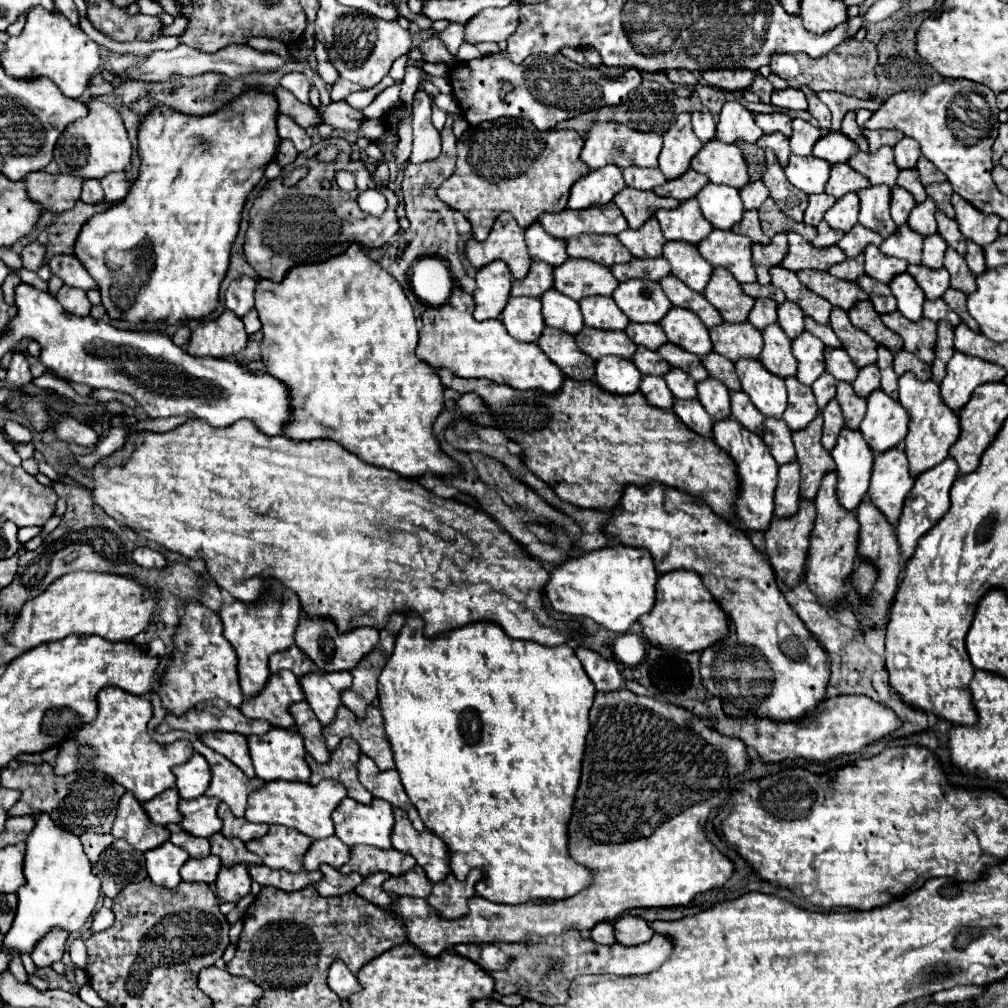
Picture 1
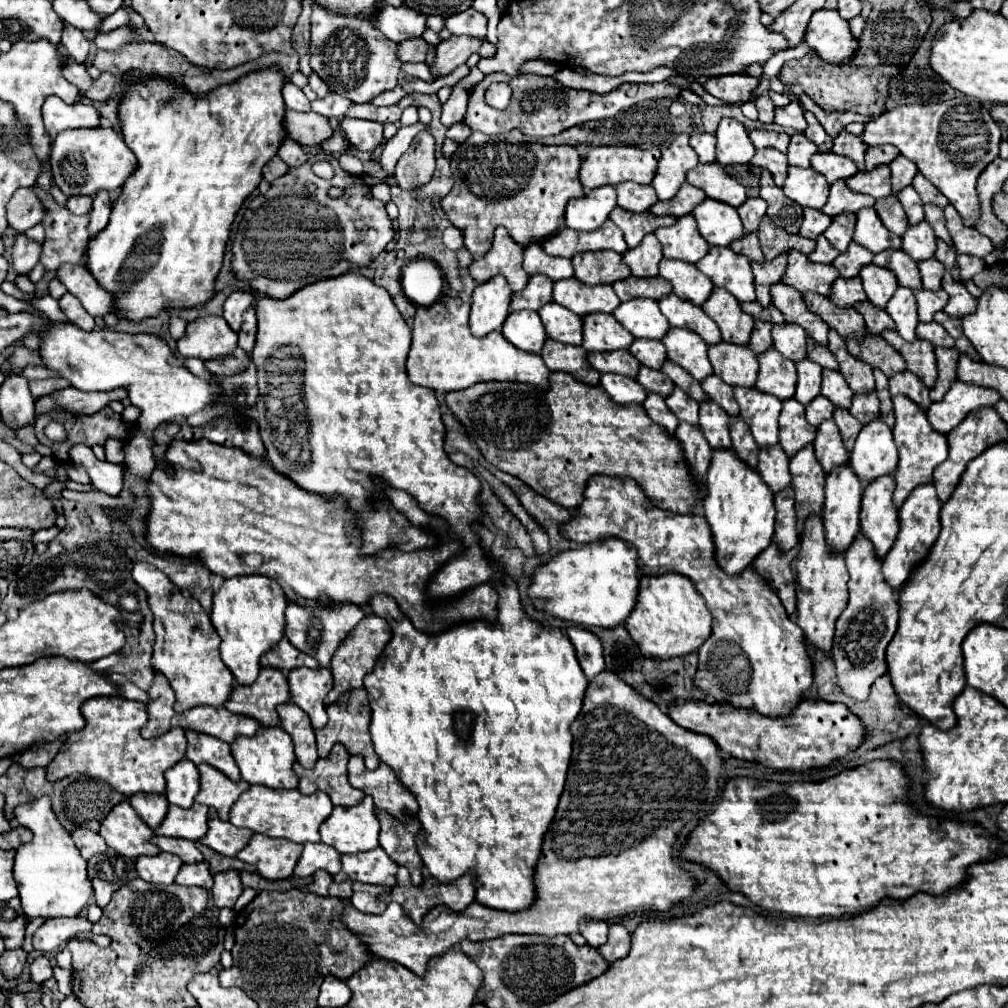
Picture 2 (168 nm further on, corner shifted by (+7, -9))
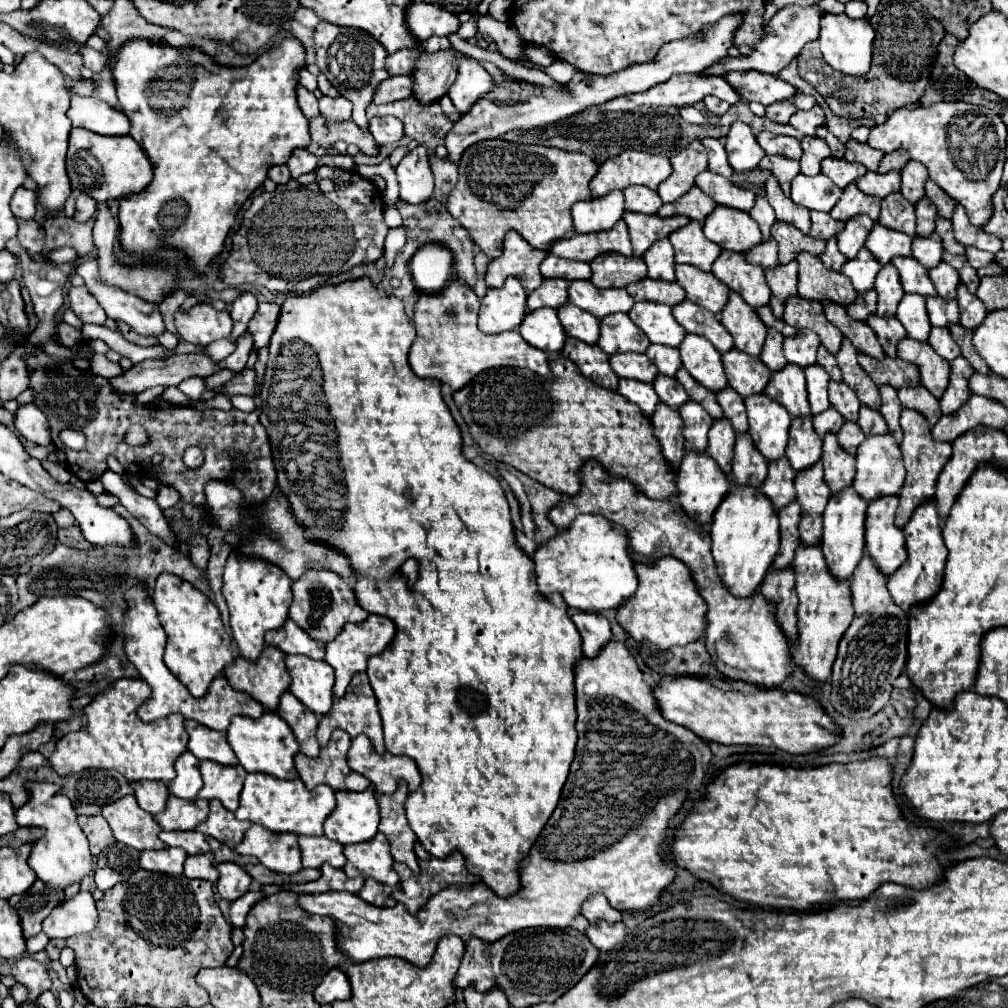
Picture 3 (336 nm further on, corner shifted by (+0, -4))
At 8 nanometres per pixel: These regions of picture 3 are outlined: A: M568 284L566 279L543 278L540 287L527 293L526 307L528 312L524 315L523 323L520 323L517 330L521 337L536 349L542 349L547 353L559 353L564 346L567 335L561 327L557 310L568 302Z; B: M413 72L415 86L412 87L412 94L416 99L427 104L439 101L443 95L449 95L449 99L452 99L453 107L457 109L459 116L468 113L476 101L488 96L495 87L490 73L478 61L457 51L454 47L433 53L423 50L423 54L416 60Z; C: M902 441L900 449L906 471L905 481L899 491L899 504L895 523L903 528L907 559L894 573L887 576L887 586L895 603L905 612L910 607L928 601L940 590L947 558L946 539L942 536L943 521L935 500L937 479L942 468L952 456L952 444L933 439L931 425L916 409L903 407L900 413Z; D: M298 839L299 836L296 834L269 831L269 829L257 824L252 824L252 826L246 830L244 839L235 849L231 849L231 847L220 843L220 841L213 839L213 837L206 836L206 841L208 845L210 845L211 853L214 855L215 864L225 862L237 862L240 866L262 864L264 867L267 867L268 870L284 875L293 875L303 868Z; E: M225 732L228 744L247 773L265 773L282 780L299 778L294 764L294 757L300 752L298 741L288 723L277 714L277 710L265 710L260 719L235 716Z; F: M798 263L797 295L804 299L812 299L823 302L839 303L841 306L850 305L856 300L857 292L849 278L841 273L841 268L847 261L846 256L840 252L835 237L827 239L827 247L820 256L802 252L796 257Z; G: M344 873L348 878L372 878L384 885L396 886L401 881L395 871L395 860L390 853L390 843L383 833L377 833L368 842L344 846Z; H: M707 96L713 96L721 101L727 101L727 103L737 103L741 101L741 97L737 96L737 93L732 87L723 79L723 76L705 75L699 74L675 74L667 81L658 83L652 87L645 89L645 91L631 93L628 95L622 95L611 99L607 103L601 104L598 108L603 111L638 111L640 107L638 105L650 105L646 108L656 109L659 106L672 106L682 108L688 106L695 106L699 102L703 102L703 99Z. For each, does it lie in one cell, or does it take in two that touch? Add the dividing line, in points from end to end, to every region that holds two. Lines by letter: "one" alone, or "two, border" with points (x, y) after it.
A: two, border (557, 309), (550, 306), (541, 306), (528, 311)
B: two, border (466, 55), (459, 63), (456, 77), (449, 86), (447, 94)
C: two, border (934, 498), (925, 499), (911, 513), (903, 528)
D: two, border (234, 850), (240, 854), (252, 855), (259, 863)
E: one
F: two, border (819, 256), (820, 260), (828, 268), (840, 271)
G: one
H: one

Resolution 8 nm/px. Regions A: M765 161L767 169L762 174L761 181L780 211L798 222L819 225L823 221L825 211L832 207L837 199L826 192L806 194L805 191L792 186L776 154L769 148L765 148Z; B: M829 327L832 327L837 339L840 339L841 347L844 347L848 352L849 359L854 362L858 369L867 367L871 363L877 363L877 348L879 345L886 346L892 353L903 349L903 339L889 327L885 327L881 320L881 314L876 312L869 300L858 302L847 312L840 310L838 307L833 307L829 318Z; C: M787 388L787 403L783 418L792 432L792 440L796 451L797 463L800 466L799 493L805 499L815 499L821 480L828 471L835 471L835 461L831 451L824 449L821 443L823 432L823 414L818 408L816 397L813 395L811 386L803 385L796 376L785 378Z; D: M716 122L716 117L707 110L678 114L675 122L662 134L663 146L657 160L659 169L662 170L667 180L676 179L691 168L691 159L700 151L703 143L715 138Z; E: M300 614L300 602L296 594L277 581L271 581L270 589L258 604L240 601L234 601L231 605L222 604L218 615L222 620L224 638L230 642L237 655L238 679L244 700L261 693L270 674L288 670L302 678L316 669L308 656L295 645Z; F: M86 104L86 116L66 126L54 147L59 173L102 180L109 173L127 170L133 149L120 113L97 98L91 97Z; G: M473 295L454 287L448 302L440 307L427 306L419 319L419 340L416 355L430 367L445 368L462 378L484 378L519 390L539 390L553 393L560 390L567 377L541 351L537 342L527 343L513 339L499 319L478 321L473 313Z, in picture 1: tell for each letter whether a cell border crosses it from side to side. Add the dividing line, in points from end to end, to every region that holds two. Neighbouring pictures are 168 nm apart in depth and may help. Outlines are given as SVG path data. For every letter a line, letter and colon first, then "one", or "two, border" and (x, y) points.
A: two, border (809, 194), (807, 205), (803, 212), (803, 221)
B: two, border (847, 312), (848, 318), (853, 325), (863, 330), (880, 344)
C: two, border (820, 411), (802, 429), (792, 432)
D: two, border (691, 114), (690, 124), (692, 130), (702, 143)
E: two, border (294, 644), (285, 650), (275, 652), (268, 658), (268, 668), (271, 673)
F: one
G: one

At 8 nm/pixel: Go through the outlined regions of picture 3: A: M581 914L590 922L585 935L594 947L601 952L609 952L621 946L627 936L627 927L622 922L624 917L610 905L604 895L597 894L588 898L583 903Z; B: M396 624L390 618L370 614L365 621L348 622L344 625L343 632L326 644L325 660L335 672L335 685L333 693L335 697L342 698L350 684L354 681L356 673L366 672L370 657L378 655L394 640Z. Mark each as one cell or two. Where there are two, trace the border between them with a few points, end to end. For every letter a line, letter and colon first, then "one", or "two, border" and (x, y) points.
A: two, border (621, 922), (609, 923), (600, 921), (590, 924)
B: one

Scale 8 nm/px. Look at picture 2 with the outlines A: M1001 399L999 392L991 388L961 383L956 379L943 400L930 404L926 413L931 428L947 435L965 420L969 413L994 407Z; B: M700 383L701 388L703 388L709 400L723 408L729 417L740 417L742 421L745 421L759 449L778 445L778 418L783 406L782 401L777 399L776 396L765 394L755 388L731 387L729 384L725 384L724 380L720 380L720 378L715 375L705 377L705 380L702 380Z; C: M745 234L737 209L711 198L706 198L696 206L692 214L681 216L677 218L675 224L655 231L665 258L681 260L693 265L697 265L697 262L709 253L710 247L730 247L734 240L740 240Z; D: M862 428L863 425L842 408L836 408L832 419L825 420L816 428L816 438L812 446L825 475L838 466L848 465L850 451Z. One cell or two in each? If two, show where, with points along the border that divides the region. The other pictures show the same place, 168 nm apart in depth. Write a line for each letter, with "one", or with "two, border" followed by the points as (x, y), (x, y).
A: one
B: two, border (733, 387), (733, 398), (739, 409), (740, 416)
C: two, border (692, 214), (698, 232), (710, 246)
D: two, border (833, 419), (840, 433), (842, 443), (849, 451)

